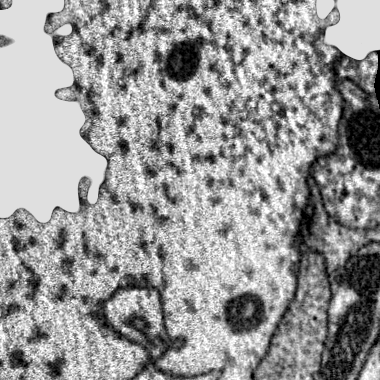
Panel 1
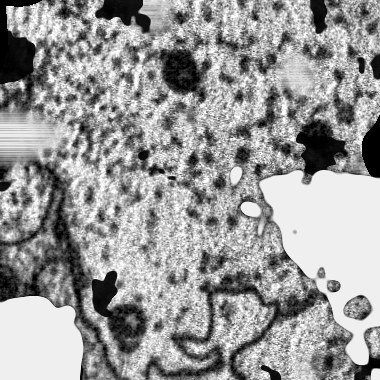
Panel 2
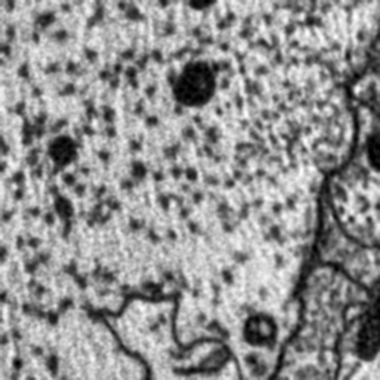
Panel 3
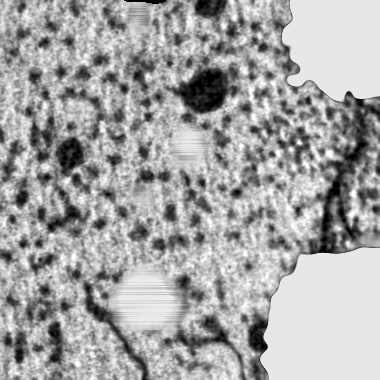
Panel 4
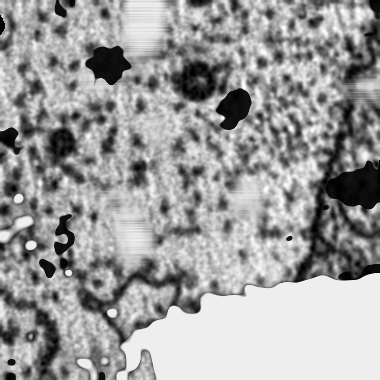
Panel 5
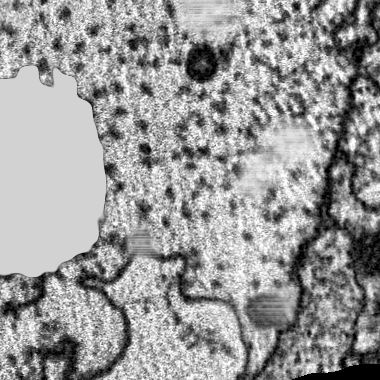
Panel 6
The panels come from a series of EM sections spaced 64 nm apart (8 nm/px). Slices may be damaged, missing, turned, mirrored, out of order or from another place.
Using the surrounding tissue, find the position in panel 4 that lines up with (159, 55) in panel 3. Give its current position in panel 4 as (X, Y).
(170, 58)

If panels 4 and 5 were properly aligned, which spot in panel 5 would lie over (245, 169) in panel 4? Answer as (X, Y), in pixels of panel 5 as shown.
(237, 156)

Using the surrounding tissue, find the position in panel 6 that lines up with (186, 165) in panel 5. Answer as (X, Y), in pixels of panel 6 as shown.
(190, 144)

